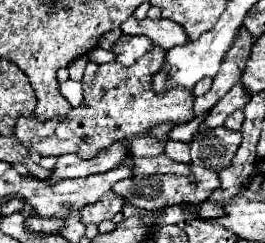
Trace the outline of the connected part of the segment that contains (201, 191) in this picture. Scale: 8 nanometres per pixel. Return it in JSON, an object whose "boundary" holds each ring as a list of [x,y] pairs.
{"boundary":[[[194,167],[190,177],[180,177],[180,175],[172,175],[172,173],[166,173],[166,175],[144,175],[144,177],[134,175],[134,177],[128,177],[124,181],[116,183],[112,187],[112,193],[122,195],[126,205],[134,205],[134,207],[146,209],[146,211],[158,211],[158,209],[168,207],[168,205],[180,205],[182,201],[194,201],[194,205],[200,205],[200,203],[204,203],[210,197],[210,193],[216,187],[220,187],[218,173],[202,169],[202,167],[198,167],[198,169]]]}

